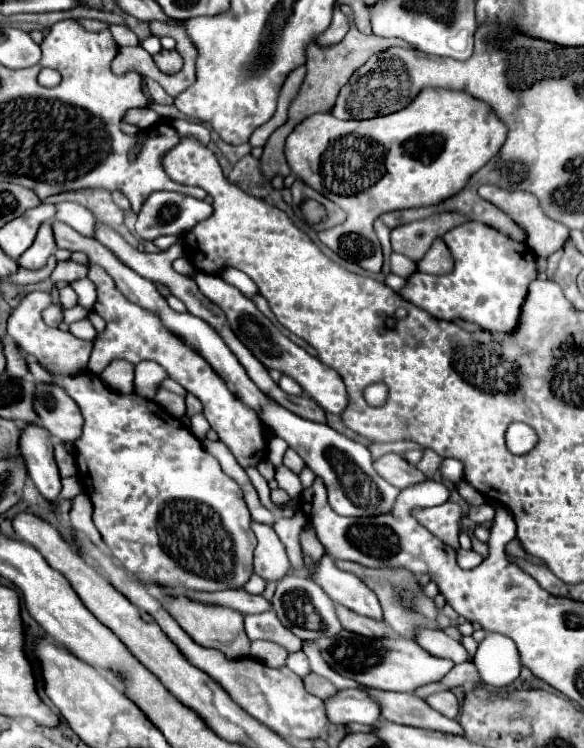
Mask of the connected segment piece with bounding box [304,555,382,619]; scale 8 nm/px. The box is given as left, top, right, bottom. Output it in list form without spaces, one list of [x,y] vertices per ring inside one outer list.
[[[324,555],[318,561],[304,557],[304,561],[310,569],[312,581],[318,583],[334,603],[344,605],[358,615],[366,615],[372,619],[382,617],[382,609],[374,591],[368,589],[354,573],[338,569],[330,555]]]

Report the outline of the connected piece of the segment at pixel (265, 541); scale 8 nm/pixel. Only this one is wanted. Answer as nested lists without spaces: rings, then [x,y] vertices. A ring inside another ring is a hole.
[[[252,523],[252,531],[258,539],[256,551],[254,551],[254,573],[268,579],[268,581],[280,581],[286,577],[286,573],[292,569],[286,549],[274,529],[270,525]]]

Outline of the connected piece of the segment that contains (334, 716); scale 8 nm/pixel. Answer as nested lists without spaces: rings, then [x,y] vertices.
[[[344,689],[326,703],[326,715],[332,723],[368,723],[374,725],[382,719],[380,703],[374,701],[364,689]]]

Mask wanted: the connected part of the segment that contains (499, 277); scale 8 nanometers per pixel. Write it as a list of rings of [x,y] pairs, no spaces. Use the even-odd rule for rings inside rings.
[[[476,221],[454,227],[442,239],[444,239],[444,243],[448,245],[448,249],[454,257],[452,273],[448,273],[448,275],[428,275],[428,273],[416,271],[406,279],[406,285],[400,289],[400,295],[406,301],[410,301],[412,305],[428,311],[436,319],[444,319],[444,321],[464,319],[464,321],[476,323],[480,329],[486,329],[490,333],[516,331],[516,325],[520,323],[520,307],[524,305],[528,285],[538,275],[536,273],[536,255],[532,253],[532,249],[526,243],[514,241],[514,239],[506,237],[504,233],[500,233],[492,227],[484,227],[482,223],[476,223]],[[526,253],[532,253],[532,257],[534,257],[534,263],[532,263],[532,267],[528,267],[528,271],[526,271]]]

